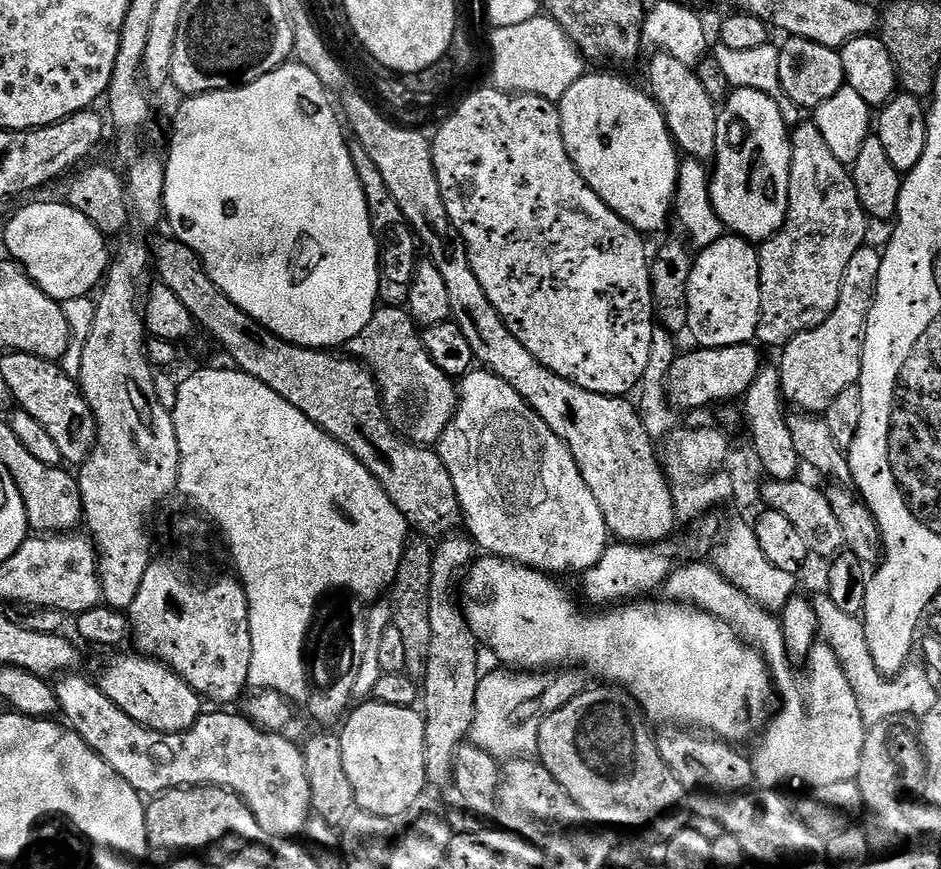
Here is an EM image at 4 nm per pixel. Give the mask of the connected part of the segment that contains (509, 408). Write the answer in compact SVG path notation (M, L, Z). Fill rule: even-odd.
M487 370L476 371L469 371L459 381L456 413L438 441L438 451L442 462L446 466L446 470L450 470L450 478L454 478L454 490L458 494L462 524L465 529L468 527L467 535L474 541L477 549L495 556L503 556L508 560L517 560L520 564L527 565L528 568L539 569L540 572L549 574L561 574L560 572L583 574L587 572L589 568L598 563L604 551L607 550L610 533L606 526L606 518L602 514L601 508L598 507L598 501L594 499L590 486L586 486L586 478L582 478L582 470L578 470L578 462L574 462L574 454L570 454L566 444L558 438L558 434L553 432L545 420L506 381Z

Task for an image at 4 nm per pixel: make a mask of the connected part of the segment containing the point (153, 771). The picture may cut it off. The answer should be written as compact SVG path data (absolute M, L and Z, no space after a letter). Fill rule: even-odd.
M64 674L55 681L56 697L60 699L59 711L63 719L101 756L105 762L120 775L121 780L141 794L169 792L171 788L218 784L239 793L258 818L261 833L268 832L275 838L296 838L308 825L308 817L313 815L310 778L306 774L304 750L299 743L287 740L283 731L268 731L249 719L247 715L235 716L232 710L216 710L201 715L194 726L184 732L159 732L150 730L134 718L127 716L101 690L99 683L87 680L77 674Z

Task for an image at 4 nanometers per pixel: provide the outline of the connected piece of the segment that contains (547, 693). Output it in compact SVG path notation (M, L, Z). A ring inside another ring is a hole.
M572 666L548 670L543 674L500 671L504 672L485 671L480 677L470 740L497 758L524 758L539 749L544 719L584 691L586 681L580 673L583 671Z

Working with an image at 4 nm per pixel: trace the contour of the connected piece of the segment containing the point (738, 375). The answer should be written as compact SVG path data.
M752 342L718 349L696 346L692 350L693 352L681 351L677 355L667 378L668 399L680 410L708 408L711 404L720 406L725 402L739 401L744 393L750 390L762 367L759 352L761 349Z

